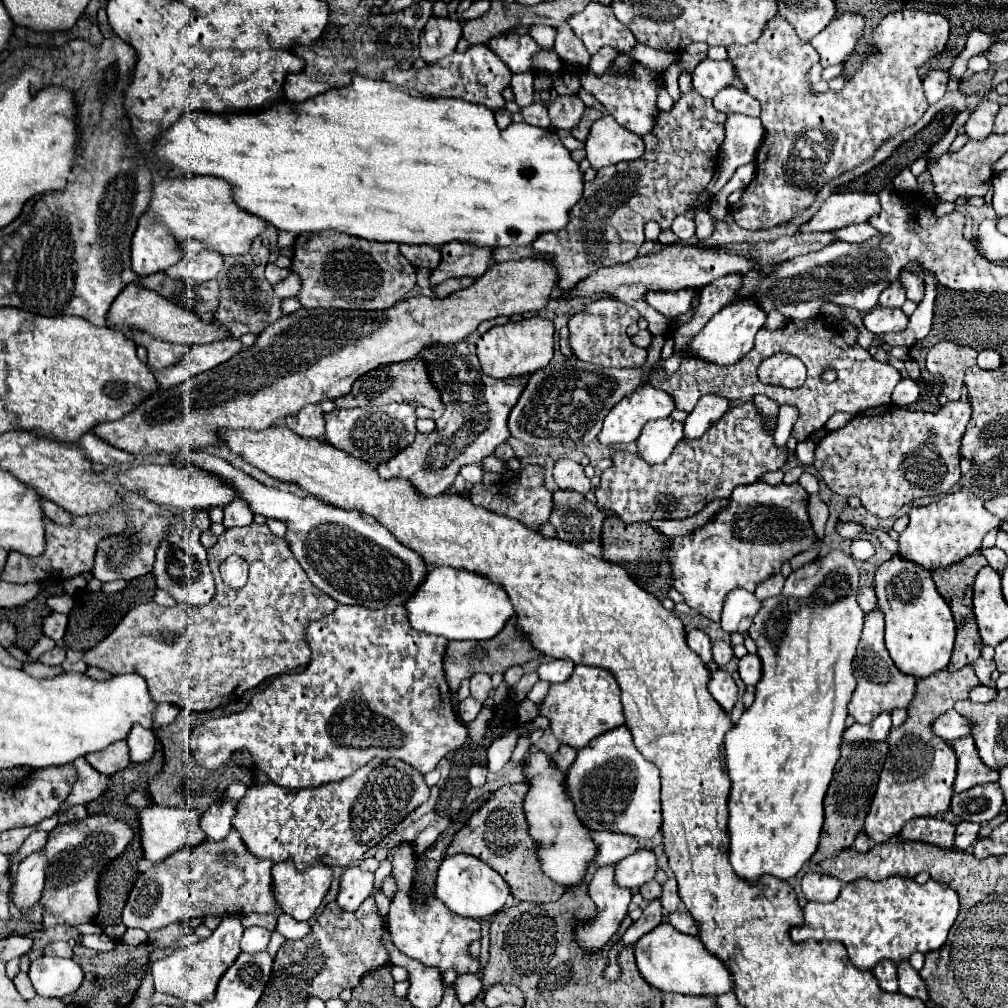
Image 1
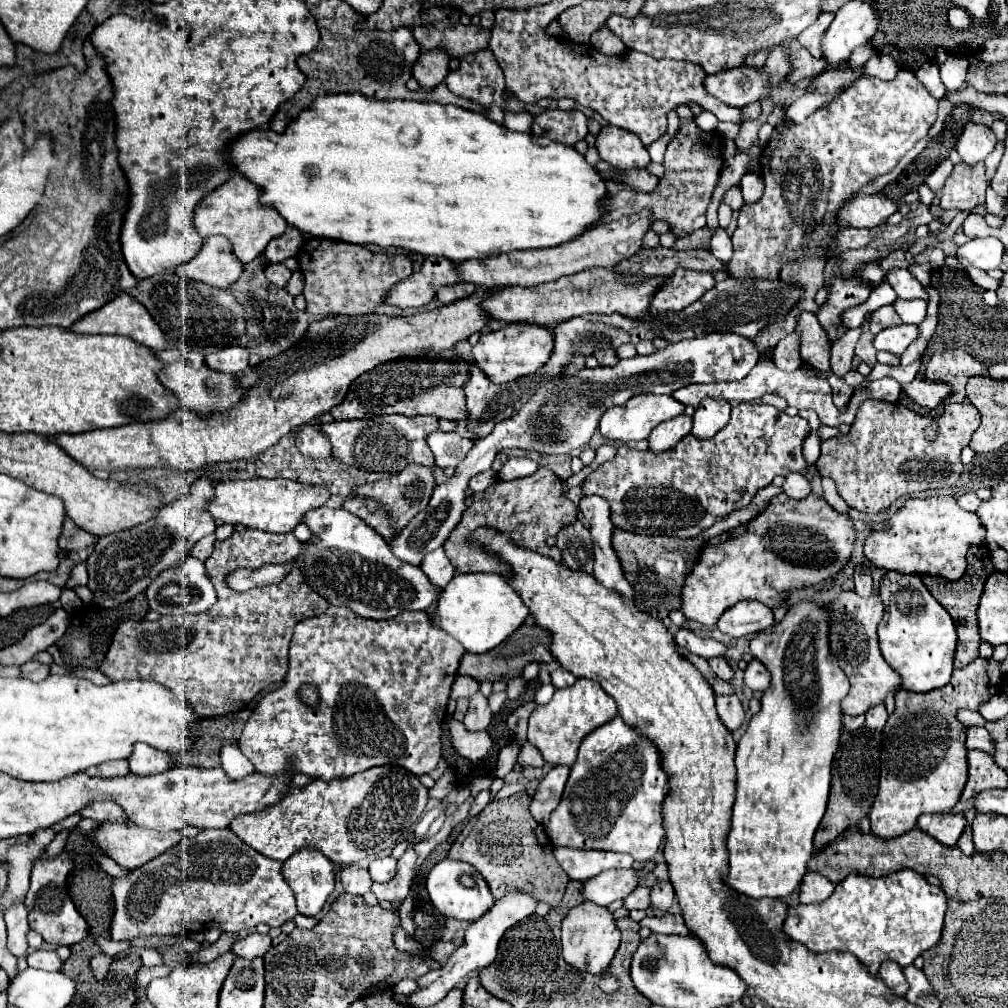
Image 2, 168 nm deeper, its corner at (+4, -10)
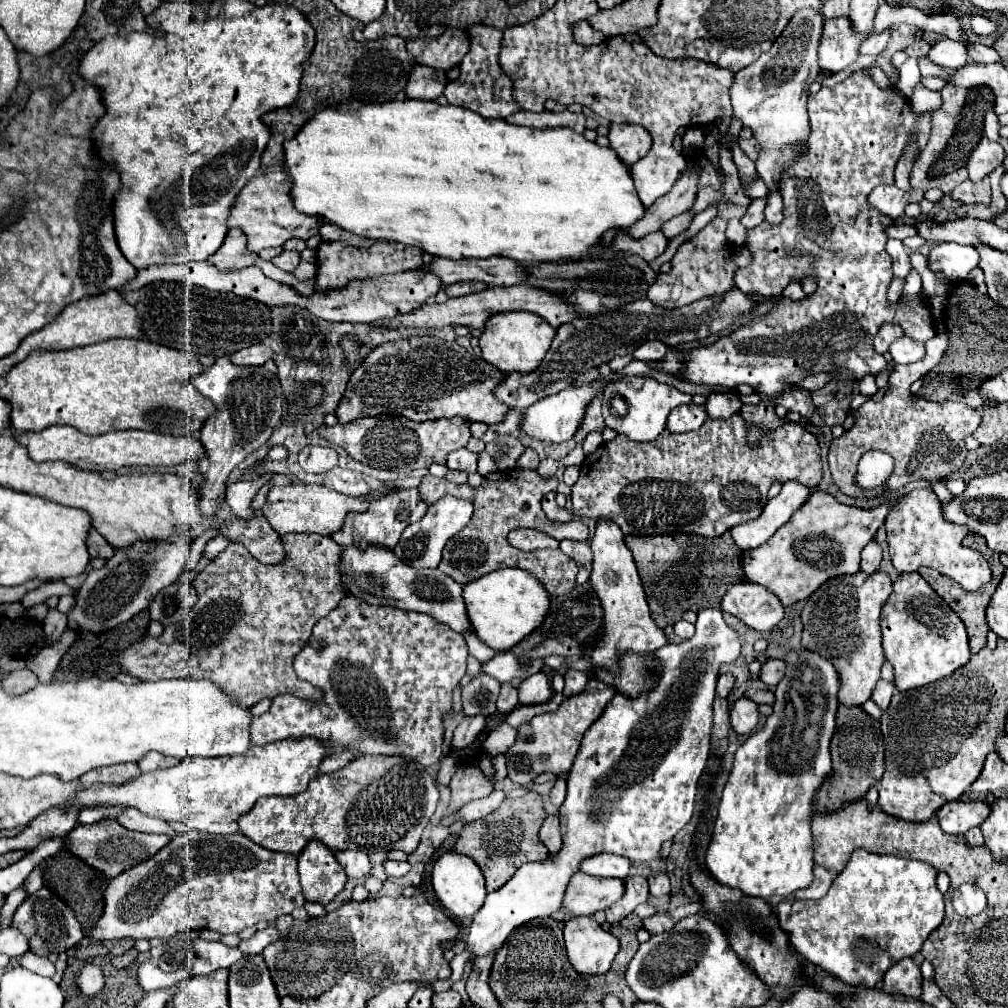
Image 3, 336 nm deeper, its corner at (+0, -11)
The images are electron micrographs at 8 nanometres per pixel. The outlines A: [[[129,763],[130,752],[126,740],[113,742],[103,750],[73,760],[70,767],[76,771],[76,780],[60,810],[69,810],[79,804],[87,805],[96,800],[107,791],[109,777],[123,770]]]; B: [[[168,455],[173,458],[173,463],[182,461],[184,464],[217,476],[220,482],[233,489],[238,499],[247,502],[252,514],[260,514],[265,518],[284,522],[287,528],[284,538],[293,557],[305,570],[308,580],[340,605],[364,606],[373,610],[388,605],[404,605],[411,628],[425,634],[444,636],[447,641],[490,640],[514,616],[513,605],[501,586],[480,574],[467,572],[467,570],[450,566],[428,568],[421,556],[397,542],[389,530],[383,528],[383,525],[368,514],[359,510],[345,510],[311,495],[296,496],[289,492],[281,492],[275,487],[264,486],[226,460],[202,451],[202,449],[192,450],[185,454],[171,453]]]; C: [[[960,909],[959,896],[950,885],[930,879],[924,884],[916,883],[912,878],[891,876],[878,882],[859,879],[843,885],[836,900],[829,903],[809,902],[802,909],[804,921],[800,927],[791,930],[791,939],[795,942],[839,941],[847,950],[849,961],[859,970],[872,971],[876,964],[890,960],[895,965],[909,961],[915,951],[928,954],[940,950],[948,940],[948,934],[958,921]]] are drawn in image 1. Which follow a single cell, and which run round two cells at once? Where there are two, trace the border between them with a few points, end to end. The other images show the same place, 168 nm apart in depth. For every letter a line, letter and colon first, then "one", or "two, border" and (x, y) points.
A: two, border (85, 757), (95, 769), (108, 777)
B: two, border (429, 568), (414, 591), (404, 602), (404, 605)
C: one

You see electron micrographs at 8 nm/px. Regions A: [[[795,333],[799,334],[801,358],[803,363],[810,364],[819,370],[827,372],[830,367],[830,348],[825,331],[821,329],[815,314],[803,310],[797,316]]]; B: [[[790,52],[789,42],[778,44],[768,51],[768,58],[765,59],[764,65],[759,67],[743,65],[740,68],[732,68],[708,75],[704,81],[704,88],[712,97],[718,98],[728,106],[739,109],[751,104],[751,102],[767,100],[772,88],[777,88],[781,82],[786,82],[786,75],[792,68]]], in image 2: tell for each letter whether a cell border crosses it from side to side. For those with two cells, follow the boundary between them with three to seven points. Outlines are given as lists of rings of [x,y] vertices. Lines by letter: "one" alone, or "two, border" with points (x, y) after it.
A: one
B: one

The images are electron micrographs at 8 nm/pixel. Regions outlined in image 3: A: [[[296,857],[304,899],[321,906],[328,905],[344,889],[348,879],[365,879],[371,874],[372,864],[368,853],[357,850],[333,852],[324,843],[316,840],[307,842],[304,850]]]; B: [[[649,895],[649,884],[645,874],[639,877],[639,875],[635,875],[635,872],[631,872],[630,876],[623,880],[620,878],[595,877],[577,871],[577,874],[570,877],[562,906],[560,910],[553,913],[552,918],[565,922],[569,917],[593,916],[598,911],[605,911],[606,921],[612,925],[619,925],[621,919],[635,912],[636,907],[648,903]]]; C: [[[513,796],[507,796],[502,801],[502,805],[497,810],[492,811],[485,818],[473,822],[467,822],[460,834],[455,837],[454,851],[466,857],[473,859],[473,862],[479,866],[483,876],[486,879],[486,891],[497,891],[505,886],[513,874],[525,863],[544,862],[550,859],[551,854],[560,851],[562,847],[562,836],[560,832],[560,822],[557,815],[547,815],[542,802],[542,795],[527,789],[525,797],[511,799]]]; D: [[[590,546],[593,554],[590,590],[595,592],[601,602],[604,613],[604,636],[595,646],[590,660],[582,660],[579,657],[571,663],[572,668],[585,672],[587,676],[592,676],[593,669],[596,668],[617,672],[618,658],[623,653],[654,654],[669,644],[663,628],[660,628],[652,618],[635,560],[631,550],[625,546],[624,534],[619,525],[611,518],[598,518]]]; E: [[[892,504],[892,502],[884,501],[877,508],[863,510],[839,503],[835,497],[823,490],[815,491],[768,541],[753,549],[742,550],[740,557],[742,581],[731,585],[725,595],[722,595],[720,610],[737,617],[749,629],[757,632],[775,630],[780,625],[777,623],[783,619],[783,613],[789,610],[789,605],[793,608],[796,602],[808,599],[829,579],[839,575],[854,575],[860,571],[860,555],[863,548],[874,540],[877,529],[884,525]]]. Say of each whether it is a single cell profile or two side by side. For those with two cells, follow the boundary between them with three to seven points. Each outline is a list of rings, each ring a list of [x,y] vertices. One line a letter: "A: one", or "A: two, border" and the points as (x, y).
A: two, border (335, 852), (334, 856), (348, 878)
B: two, border (624, 879), (624, 893), (604, 910)
C: two, border (547, 815), (540, 826), (538, 836), (539, 840), (551, 853)
D: one
E: two, border (742, 580), (753, 582), (765, 588), (786, 609)

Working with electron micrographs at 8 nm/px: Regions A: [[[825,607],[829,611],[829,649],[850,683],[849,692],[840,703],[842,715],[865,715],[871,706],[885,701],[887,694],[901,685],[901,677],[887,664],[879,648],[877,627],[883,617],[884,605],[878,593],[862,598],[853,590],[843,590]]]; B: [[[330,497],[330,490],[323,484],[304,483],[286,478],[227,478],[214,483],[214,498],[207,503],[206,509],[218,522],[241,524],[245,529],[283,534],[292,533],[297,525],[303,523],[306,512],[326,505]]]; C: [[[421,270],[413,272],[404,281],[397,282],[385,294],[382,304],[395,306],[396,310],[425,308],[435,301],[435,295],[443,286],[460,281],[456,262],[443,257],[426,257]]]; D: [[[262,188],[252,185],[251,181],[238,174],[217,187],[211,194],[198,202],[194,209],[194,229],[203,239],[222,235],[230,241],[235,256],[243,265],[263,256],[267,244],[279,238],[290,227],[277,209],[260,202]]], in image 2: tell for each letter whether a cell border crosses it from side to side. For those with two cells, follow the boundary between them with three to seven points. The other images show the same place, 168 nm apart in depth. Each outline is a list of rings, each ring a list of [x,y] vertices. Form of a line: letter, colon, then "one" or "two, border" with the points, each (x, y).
A: one
B: one
C: one
D: one

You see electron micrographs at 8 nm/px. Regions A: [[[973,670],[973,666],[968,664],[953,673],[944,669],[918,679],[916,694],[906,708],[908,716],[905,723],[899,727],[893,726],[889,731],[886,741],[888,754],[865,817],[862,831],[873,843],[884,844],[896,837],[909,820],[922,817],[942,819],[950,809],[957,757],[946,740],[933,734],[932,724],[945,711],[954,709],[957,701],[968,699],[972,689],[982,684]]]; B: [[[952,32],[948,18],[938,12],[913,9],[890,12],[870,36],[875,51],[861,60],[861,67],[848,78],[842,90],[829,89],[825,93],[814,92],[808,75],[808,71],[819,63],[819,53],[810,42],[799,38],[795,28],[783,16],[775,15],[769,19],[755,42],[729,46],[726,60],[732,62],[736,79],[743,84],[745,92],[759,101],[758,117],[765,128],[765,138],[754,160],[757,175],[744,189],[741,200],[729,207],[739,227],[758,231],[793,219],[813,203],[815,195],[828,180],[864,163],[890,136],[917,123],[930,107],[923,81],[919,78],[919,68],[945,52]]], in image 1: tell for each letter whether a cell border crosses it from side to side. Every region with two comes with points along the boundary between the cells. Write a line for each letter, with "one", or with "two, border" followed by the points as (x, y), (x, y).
A: one
B: one

